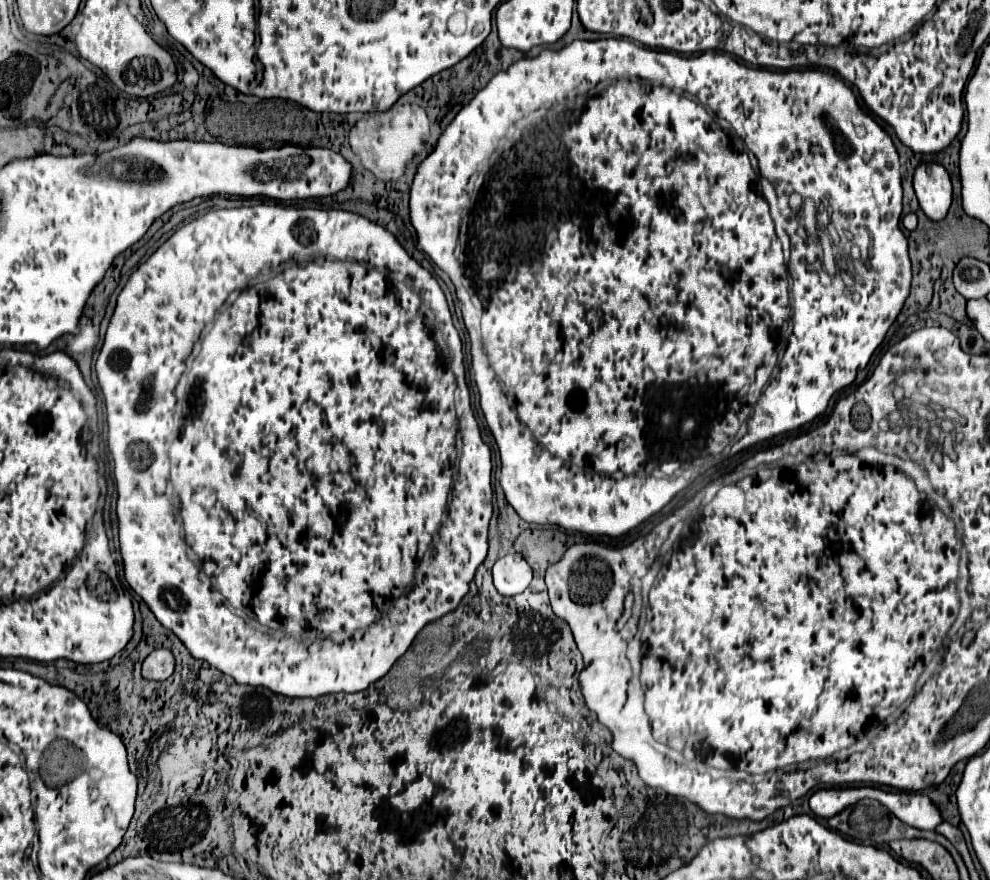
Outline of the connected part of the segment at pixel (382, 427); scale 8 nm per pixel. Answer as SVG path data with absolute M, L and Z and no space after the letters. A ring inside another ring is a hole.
M280 202L262 203L250 206L250 208L210 210L208 214L204 214L204 216L192 220L190 224L182 226L180 230L176 230L130 276L130 280L126 282L124 290L118 296L118 304L114 308L114 314L112 314L112 320L108 324L108 330L106 330L106 338L104 338L102 350L100 350L98 360L96 360L98 384L100 384L102 394L104 394L106 416L108 416L108 448L110 448L110 454L114 458L114 482L116 482L116 490L118 490L116 514L118 514L120 554L122 554L122 560L124 560L124 574L126 574L126 580L132 586L132 590L148 604L148 608L152 610L152 614L156 616L156 620L164 628L172 630L182 640L182 644L188 648L188 652L194 658L204 660L210 666L218 668L220 672L232 676L238 684L264 686L264 688L270 688L276 694L284 694L284 696L290 696L290 698L316 698L316 696L338 694L338 692L360 692L360 690L366 690L376 680L380 680L392 668L392 664L410 648L410 644L414 642L414 638L418 636L418 632L426 624L430 624L434 620L440 620L448 612L454 612L458 608L458 604L462 602L462 598L468 594L470 582L474 580L474 574L476 574L478 566L484 562L484 558L488 554L488 526L490 526L492 512L494 512L494 504L492 504L494 498L492 498L492 484L490 484L492 466L490 466L490 448L482 440L476 417L470 407L471 399L466 382L462 341L458 331L454 327L449 306L446 297L444 297L445 295L437 280L406 252L386 228L382 228L382 226L371 222L361 215L340 208L325 208L318 205L316 207L297 208L293 205L286 205ZM358 254L364 254L364 260L356 258ZM262 268L282 268L282 270L278 274L274 274L272 278L268 278L266 284L246 286L244 288L244 284L250 284L250 280ZM388 272L399 273L402 280L393 280L393 275L397 274L388 274ZM458 432L462 432L462 442L464 442L462 444L462 454L456 452L456 434ZM454 462L458 464L456 502L452 498L452 490L454 490ZM436 536L438 536L438 542L436 542L436 548L432 552L432 570L424 570L422 578L416 580L416 572L418 572L418 568L420 568L420 564L424 560L424 554L428 552L428 548L432 546L432 542L436 540ZM342 630L348 636L346 636L346 640L342 644L336 644L332 640L332 636L340 634Z

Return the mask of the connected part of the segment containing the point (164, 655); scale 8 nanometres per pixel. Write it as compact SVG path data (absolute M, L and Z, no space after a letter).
M154 650L144 662L142 662L142 678L164 682L174 672L174 656L170 650Z

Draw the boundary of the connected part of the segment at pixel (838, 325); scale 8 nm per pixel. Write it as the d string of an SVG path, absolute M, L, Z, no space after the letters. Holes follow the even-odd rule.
M612 37L594 41L575 40L558 52L542 50L538 56L522 58L508 70L498 72L488 82L488 86L482 88L472 98L472 102L458 112L450 128L444 130L434 152L418 166L410 188L410 218L412 226L418 232L418 244L434 260L434 264L450 276L456 286L456 296L462 302L462 318L472 344L474 380L480 392L480 406L484 418L500 450L500 486L506 494L506 500L526 522L538 526L560 526L564 530L610 538L618 538L648 520L650 516L658 514L678 492L682 492L690 484L692 472L696 478L698 474L714 466L714 462L718 460L718 456L710 448L714 436L720 434L726 440L726 432L740 432L752 416L746 434L736 440L738 454L752 444L770 440L788 430L796 430L806 422L814 420L828 408L828 402L836 392L844 390L856 380L858 370L866 368L874 350L882 344L888 328L894 324L894 320L902 312L904 302L910 296L912 264L908 256L908 240L900 230L900 216L902 184L898 152L890 136L872 116L868 116L858 106L852 90L836 76L824 70L782 72L746 66L732 60L732 56L724 52L680 56L676 52L662 52L634 44L628 39ZM748 152L754 152L754 156L758 158L755 172L758 178L754 176ZM481 161L484 162L480 166L480 172L476 174L478 182L474 182L474 190L469 197L466 184ZM758 166L760 174L766 176L776 188L816 190L816 200L826 200L832 206L836 228L848 232L848 236L862 252L860 268L856 268L852 288L848 288L840 276L834 276L830 286L820 284L818 272L810 270L808 260L802 260L806 258L808 236L800 234L802 226L797 214L796 220L787 220L781 214L774 187L758 174ZM469 211L474 218L470 218L468 228L462 228L462 252L458 260L454 248L460 234L462 218L465 218ZM788 276L792 276L791 282L794 280L794 332L786 348L786 344L782 346L782 338L786 338L786 326L789 315L792 315Z

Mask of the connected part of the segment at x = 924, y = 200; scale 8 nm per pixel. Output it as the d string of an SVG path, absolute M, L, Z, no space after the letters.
M920 164L914 172L914 190L920 208L930 220L942 220L952 204L952 182L944 166Z

